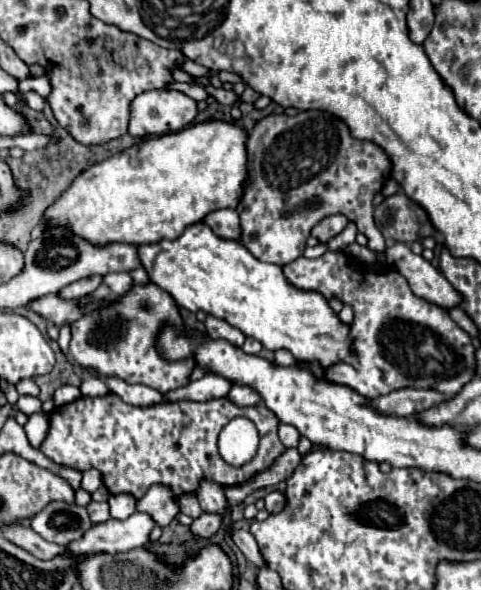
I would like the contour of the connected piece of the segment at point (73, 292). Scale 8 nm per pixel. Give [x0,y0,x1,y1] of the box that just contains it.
[58,276,102,300]

